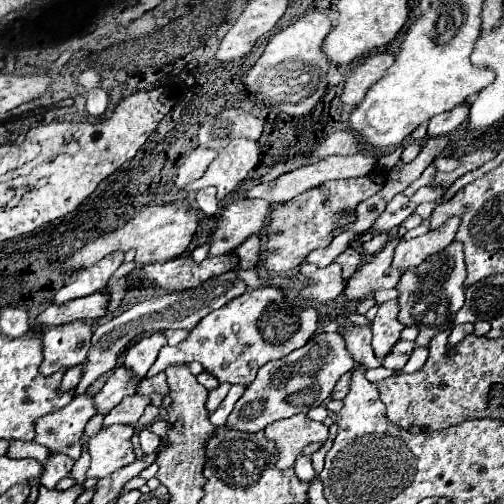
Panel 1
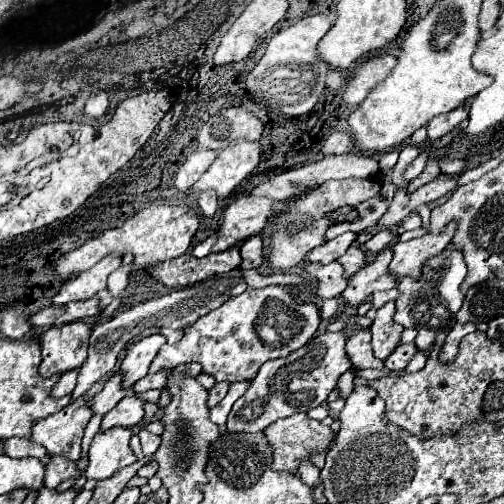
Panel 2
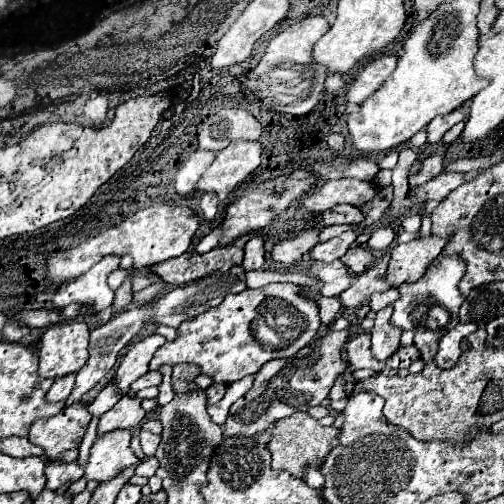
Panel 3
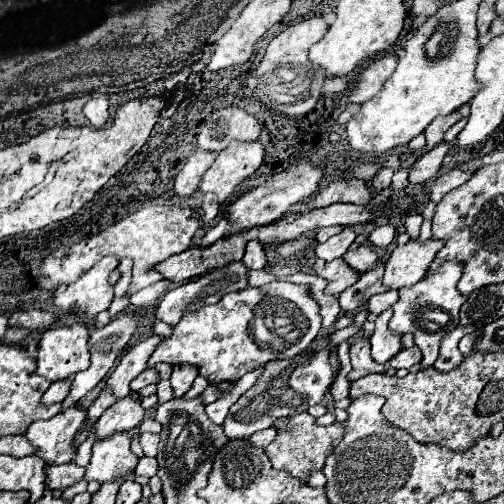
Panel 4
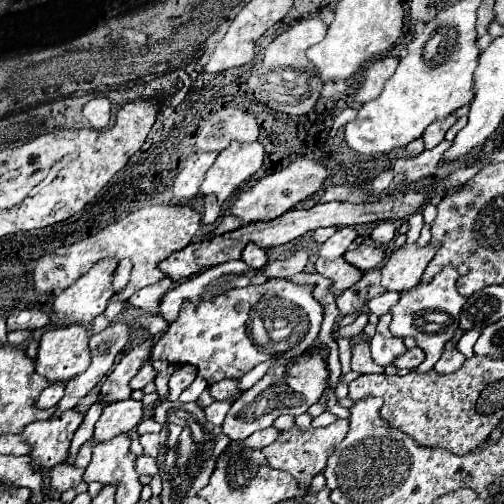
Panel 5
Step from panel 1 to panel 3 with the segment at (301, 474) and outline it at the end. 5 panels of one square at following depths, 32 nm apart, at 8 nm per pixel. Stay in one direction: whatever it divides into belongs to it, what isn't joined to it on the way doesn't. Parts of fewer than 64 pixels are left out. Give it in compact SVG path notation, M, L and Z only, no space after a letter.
M308 468L306 476L304 476L304 482L310 486L310 488L322 488L324 486L324 476L318 468Z

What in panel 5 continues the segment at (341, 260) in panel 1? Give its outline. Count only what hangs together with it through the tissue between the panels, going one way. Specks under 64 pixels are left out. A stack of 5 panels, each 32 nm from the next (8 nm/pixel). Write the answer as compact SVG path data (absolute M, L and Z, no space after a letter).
M362 242L362 244L358 244L354 250L348 250L348 252L344 254L344 258L346 258L352 266L360 268L362 272L368 272L368 270L372 270L372 268L376 268L378 264L384 262L384 258L386 258L386 248L384 248L384 246L378 246L378 244L372 244L372 242Z

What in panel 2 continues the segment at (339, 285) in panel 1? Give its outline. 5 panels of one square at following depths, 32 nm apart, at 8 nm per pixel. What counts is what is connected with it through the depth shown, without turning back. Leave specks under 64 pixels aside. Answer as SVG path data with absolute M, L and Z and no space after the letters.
M338 260L330 264L318 264L318 262L308 264L306 272L312 280L318 280L318 288L314 292L320 298L340 296L348 288L348 282L350 282L350 278L344 276L344 266L340 266Z

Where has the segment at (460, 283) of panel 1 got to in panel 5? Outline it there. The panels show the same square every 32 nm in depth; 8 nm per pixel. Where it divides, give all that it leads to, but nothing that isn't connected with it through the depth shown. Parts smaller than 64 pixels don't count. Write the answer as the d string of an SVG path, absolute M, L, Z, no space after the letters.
M446 266L440 274L436 274L432 278L432 282L418 284L418 288L412 288L408 292L402 292L400 302L390 308L390 314L392 314L390 332L396 338L402 338L402 340L404 338L414 338L416 344L426 354L426 360L416 368L416 372L420 372L420 374L426 374L426 372L430 372L434 368L434 364L442 356L442 350L444 350L446 342L458 330L460 310L466 304L466 298L456 292L456 286L454 286L456 280L458 280L456 268Z

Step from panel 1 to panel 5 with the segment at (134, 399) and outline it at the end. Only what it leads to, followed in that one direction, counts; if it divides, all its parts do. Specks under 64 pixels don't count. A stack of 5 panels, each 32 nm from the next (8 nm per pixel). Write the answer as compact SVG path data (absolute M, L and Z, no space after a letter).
M122 400L112 406L106 406L94 426L92 444L100 444L112 440L118 434L130 432L142 420L142 402L138 400Z

